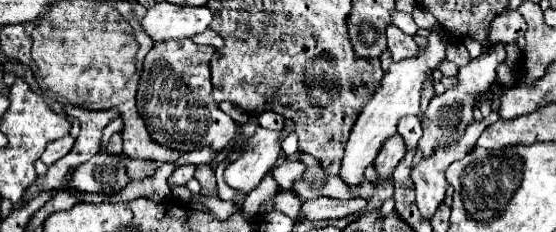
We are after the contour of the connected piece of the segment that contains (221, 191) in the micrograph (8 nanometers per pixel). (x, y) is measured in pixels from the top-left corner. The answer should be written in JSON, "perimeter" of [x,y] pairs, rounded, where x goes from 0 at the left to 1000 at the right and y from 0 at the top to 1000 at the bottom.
{"perimeter":[[[392,772],[390,780],[392,797],[392,853],[401,866],[414,862],[421,853],[423,845],[432,845],[435,853],[441,853],[441,836],[433,823],[426,823],[412,806],[403,772]]]}

